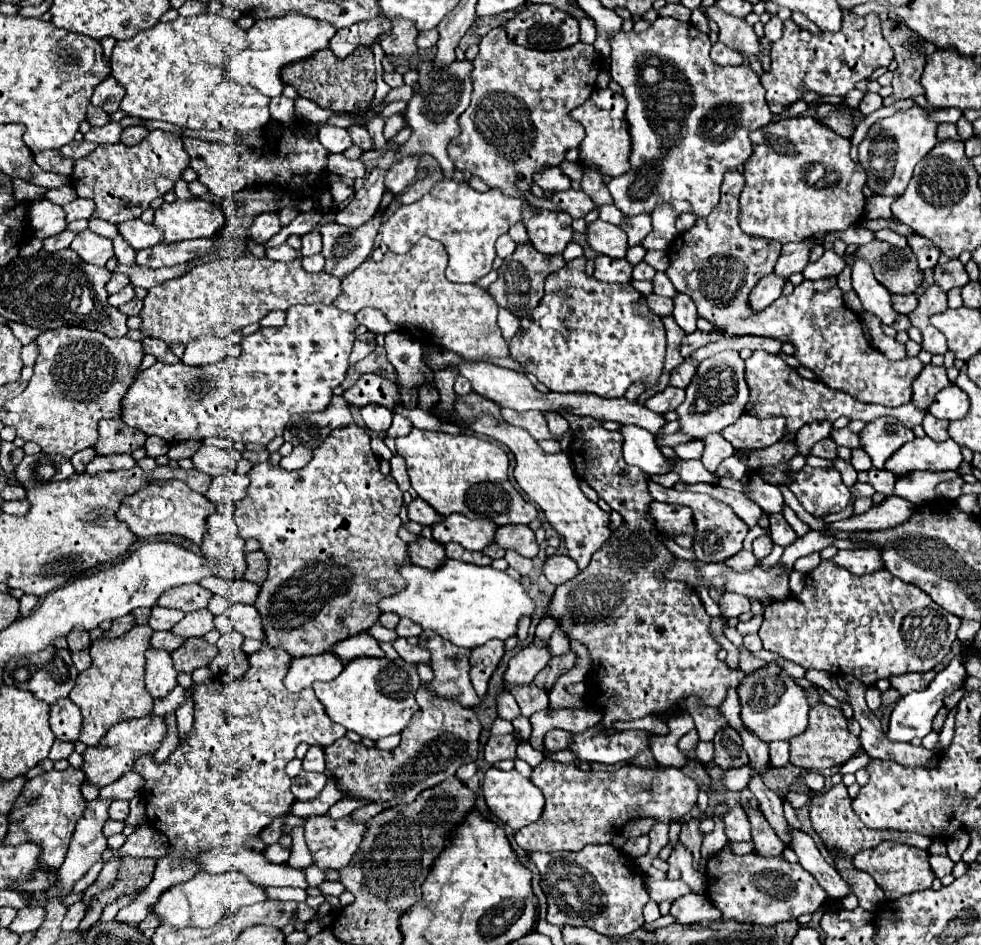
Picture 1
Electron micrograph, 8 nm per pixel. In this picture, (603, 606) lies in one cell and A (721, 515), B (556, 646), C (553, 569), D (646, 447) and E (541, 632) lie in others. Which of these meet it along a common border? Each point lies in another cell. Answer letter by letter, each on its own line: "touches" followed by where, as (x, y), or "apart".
A: touches (649, 491)
B: touches (565, 631)
C: touches (569, 579)
D: touches (624, 458)
E: touches (554, 618)

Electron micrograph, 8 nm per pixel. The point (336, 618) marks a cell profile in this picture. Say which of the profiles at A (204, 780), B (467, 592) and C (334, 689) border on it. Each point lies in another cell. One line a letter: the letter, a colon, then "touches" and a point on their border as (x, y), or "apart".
A: touches (279, 647)
B: touches (397, 589)
C: apart

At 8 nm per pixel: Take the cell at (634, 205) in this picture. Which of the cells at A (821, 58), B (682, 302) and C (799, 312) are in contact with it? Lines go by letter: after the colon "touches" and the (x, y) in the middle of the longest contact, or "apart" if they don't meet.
A: touches (765, 96)
B: apart
C: touches (719, 193)

